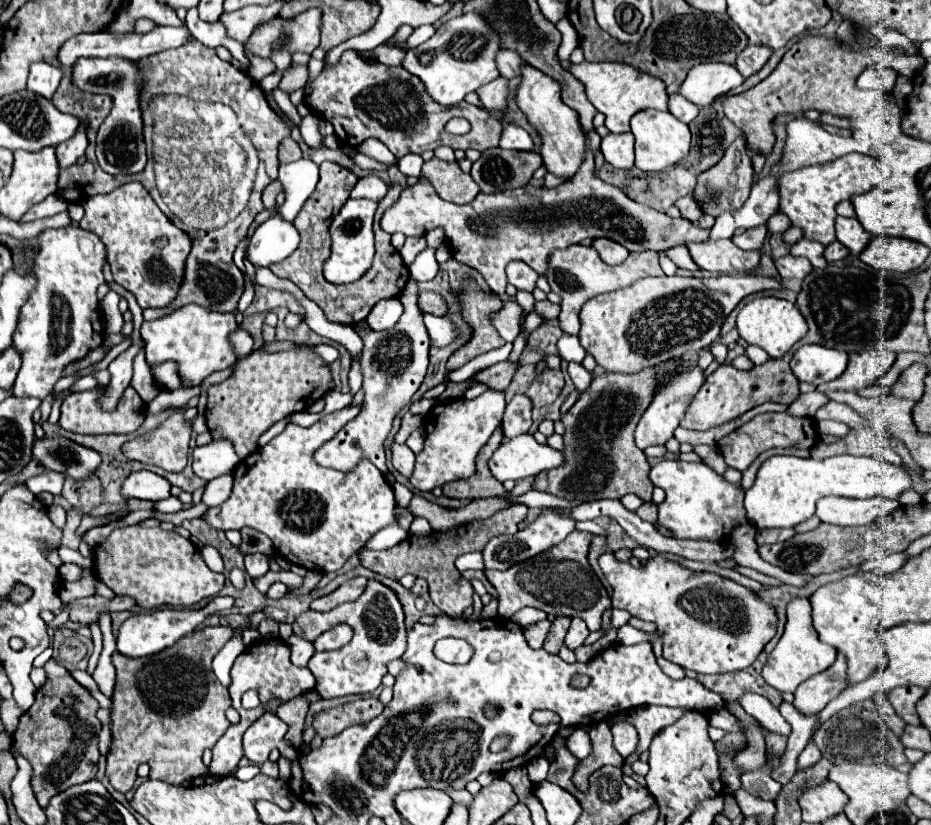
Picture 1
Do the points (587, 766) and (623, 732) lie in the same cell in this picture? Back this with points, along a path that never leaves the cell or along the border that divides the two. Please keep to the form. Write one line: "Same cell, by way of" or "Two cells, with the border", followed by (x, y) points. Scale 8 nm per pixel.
Two cells, with the border (610, 726), (613, 735), (614, 747), (616, 748), (617, 752), (621, 753), (621, 756), (625, 760)

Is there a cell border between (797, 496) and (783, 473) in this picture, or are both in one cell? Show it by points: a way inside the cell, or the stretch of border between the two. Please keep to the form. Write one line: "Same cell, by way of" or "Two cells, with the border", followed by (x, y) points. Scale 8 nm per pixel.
Same cell, by way of (789, 485)

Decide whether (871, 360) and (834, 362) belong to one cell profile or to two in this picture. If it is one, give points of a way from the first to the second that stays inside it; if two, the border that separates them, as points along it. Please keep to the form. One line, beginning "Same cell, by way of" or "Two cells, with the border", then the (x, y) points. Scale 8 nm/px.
Two cells, with the border (817, 386), (833, 381), (844, 373), (848, 366), (848, 354)

